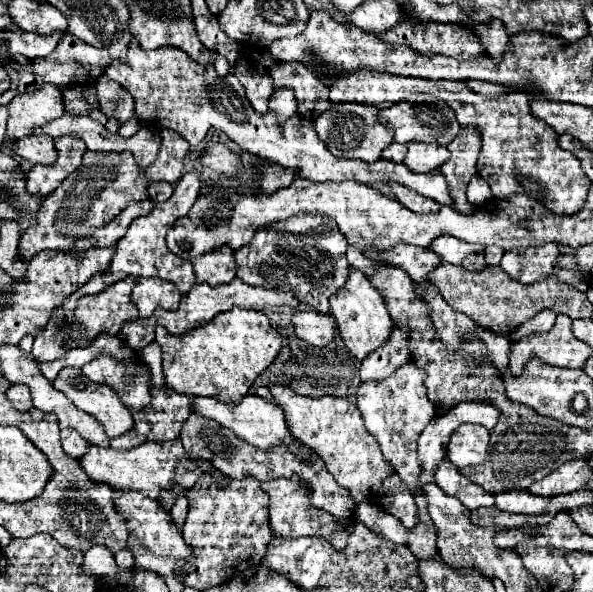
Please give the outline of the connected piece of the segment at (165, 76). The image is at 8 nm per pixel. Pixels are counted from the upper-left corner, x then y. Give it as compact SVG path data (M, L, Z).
M130 42L128 50L128 64L114 62L104 70L104 74L118 84L126 86L134 98L136 114L148 124L154 126L154 130L170 128L178 132L182 138L186 138L192 146L198 146L204 138L208 128L224 132L232 142L240 144L242 150L256 154L260 158L278 162L280 166L298 170L298 176L304 176L308 180L324 182L342 182L342 180L356 180L368 186L376 184L402 184L426 198L436 200L442 206L452 206L452 196L448 192L446 178L440 170L430 170L426 174L414 174L404 164L394 164L386 160L378 160L374 164L366 162L354 162L346 158L334 158L326 146L322 146L322 140L314 134L314 122L294 116L288 118L284 124L278 122L276 114L269 110L264 116L254 112L248 98L244 96L242 84L234 74L228 74L220 78L214 72L214 66L202 66L192 62L186 52L176 50L172 46L158 48L158 50L142 50L138 42Z

